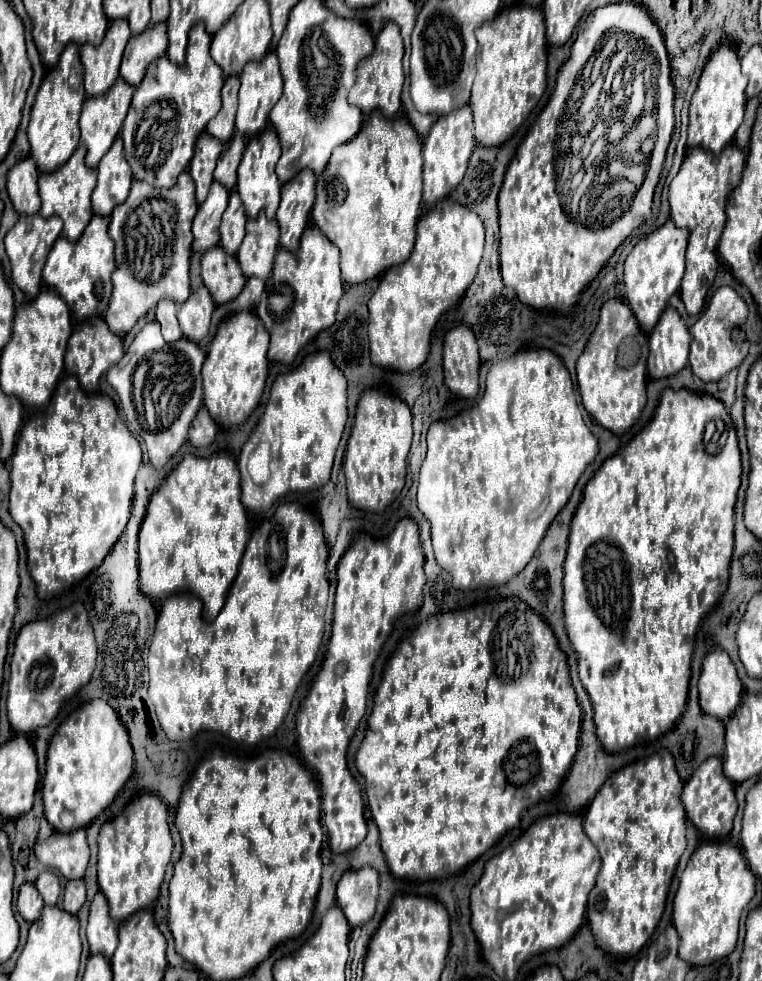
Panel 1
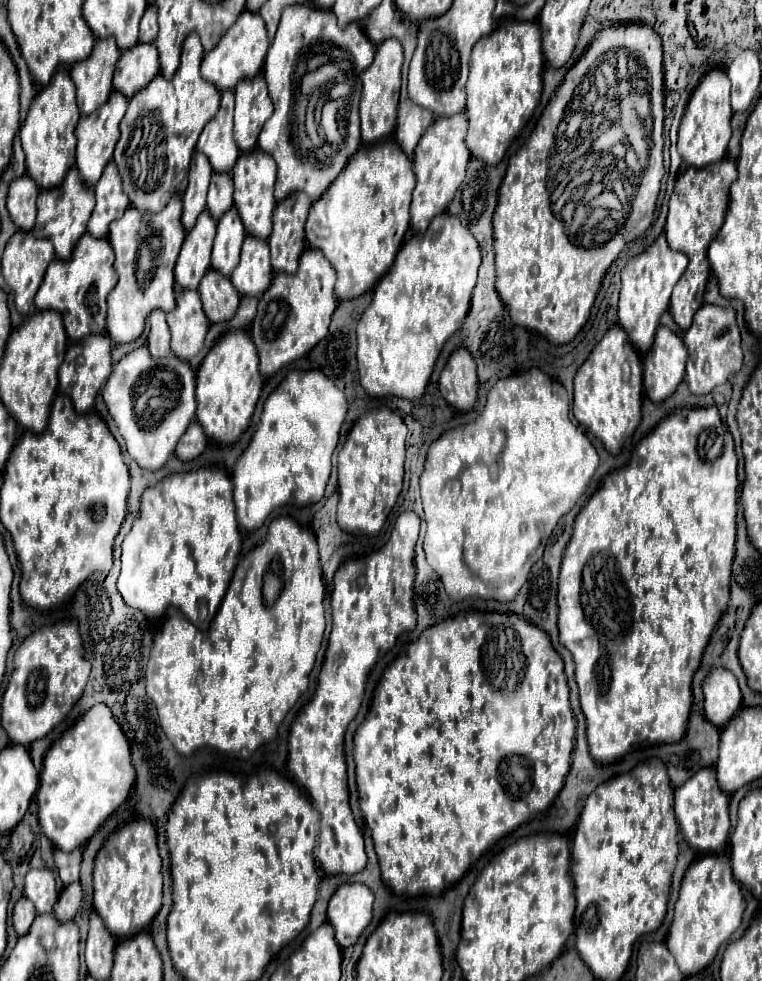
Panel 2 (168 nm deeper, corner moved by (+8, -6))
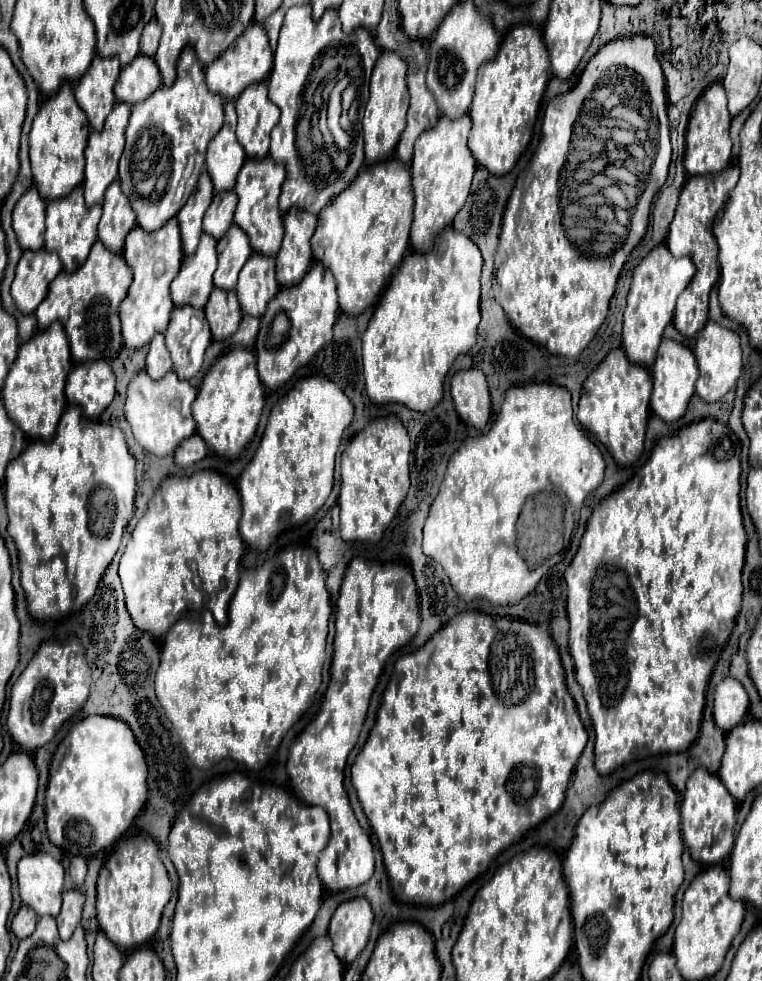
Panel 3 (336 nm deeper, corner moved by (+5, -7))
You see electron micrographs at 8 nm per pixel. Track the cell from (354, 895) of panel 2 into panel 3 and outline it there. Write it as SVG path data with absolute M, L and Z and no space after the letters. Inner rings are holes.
M354 899L338 905L332 915L328 937L334 943L334 953L342 963L352 963L370 939L374 913L366 899Z

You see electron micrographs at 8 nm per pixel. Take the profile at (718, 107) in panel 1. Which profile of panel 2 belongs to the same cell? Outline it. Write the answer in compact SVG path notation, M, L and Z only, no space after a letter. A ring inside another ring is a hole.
M713 68L699 82L691 100L685 108L683 120L679 124L679 142L677 150L685 162L685 166L707 166L711 162L719 162L725 156L729 138L731 138L731 104L729 104L729 78L721 68Z

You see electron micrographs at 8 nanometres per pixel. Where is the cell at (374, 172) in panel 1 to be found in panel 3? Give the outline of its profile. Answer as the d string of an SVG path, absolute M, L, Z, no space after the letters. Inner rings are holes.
M398 159L362 167L356 181L318 215L312 253L336 279L340 311L360 315L372 307L396 273L406 249L414 211L410 173Z

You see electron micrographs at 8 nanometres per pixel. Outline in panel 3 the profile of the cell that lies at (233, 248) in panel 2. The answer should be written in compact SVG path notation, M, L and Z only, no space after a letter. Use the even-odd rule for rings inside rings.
M230 227L230 231L218 241L218 269L214 273L214 285L224 291L232 291L238 281L238 273L252 255L252 247L246 233L240 227Z

